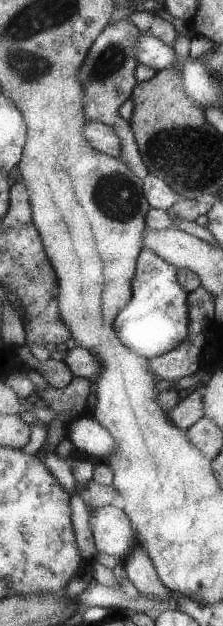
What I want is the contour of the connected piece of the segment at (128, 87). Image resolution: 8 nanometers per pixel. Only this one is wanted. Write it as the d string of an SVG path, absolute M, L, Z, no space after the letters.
M129 17L108 25L99 39L95 40L95 44L91 46L87 59L79 70L79 80L85 90L85 116L87 116L87 120L89 123L101 122L101 124L115 130L115 134L121 140L121 152L123 152L121 160L129 168L133 168L133 172L139 178L144 179L145 176L149 176L150 171L141 157L132 122L121 116L121 107L129 98L132 98L135 88L139 84L135 78L135 72L140 64L139 60L135 58L135 50L133 50L133 38L139 32L140 29L134 22L131 22Z

